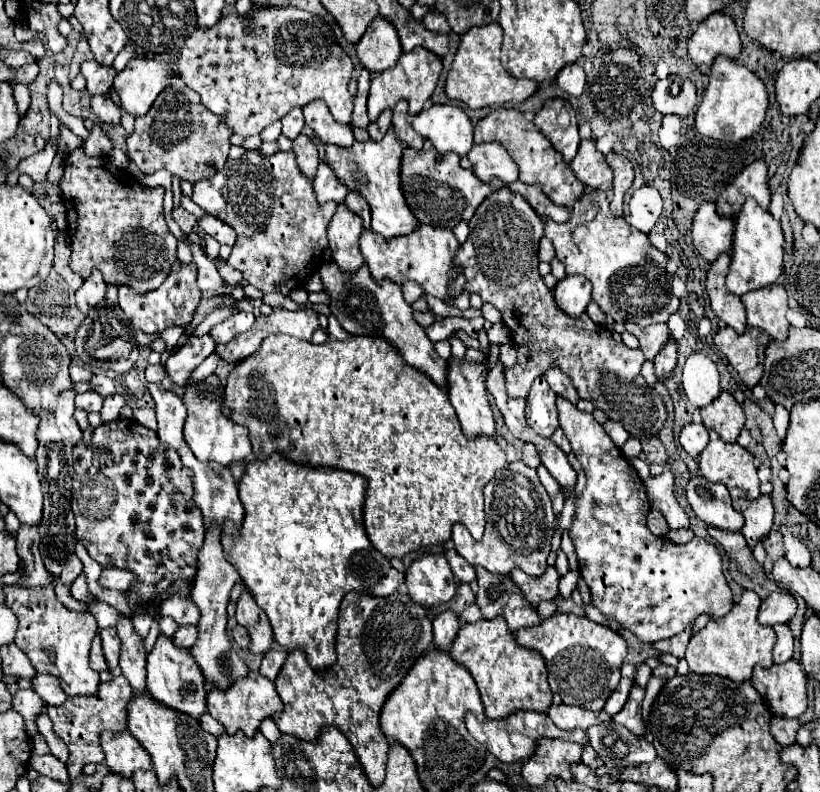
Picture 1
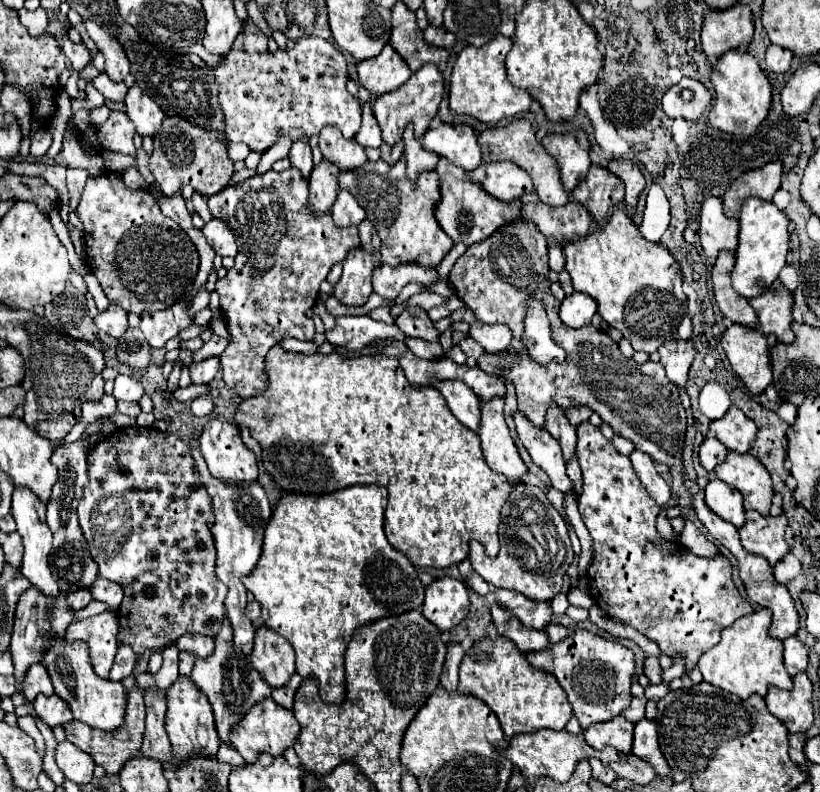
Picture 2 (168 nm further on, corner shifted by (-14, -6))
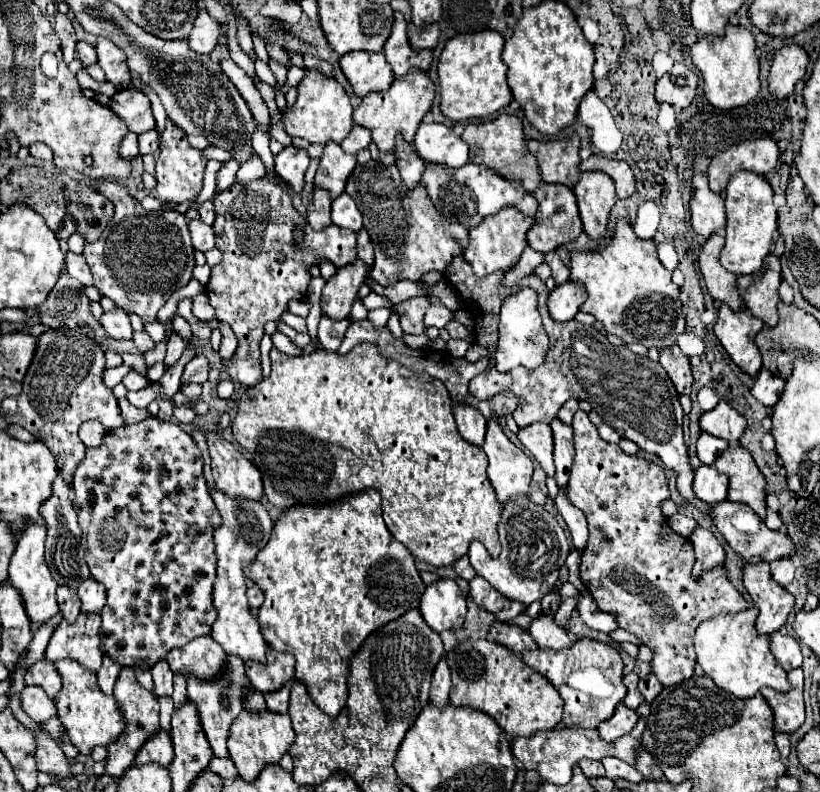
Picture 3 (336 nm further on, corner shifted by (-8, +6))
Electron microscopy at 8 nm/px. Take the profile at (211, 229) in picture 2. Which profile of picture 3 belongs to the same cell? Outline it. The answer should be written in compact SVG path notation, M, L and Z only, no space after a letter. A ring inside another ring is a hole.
M190 220L188 222L188 228L190 228L190 236L192 236L192 244L196 250L212 250L216 246L216 234L214 234L214 228L208 226L206 222L202 220Z

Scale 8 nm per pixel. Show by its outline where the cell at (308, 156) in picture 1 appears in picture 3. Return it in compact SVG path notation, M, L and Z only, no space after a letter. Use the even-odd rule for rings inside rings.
M312 188L312 200L306 206L306 218L314 230L322 230L324 226L330 224L330 204L332 198L330 194L326 194L326 190Z

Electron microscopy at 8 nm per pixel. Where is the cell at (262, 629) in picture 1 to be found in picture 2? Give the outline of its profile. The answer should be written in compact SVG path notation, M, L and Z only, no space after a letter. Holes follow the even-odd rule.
M266 626L258 628L256 632L254 652L250 654L250 660L254 670L260 672L264 682L272 688L286 686L296 672L292 646L288 646L284 638L280 638Z

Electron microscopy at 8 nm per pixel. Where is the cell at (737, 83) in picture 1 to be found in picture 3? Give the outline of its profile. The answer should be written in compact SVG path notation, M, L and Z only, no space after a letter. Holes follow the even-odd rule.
M732 24L726 26L726 34L722 38L720 36L704 36L692 46L692 52L690 52L692 62L700 70L702 78L704 78L704 96L714 108L718 108L718 110L734 110L734 108L746 106L748 102L752 102L758 96L760 68L758 68L758 58L756 58L754 50L756 50L754 36L744 26L732 26Z

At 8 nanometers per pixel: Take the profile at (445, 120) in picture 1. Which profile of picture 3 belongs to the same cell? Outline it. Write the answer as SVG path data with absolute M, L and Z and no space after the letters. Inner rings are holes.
M422 122L416 132L414 146L416 146L416 152L426 162L440 162L452 168L464 166L468 162L466 142L454 134L452 126L446 126L446 124Z

